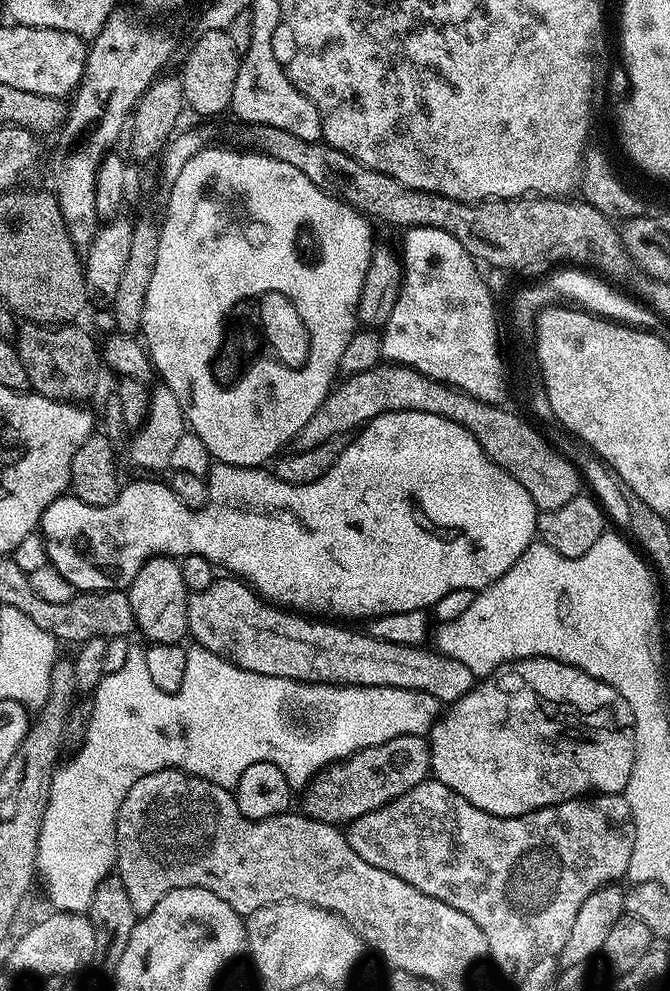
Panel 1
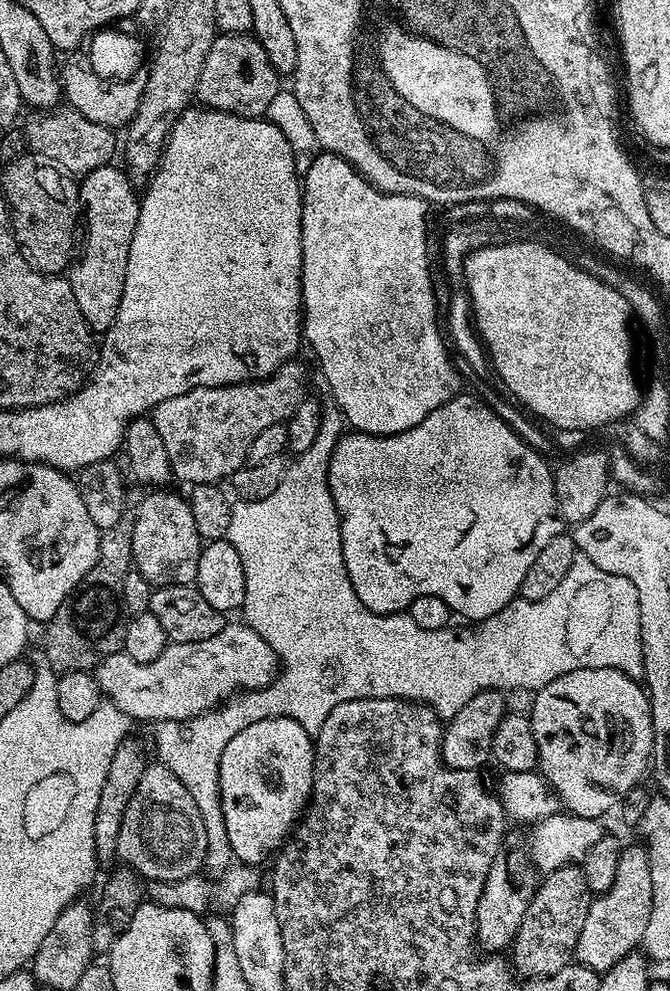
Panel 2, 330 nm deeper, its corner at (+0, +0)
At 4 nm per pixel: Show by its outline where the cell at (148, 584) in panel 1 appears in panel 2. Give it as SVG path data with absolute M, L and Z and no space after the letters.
M149 491L142 506L138 506L138 518L134 522L132 563L135 571L157 588L164 588L168 584L192 584L198 574L202 547L198 526L194 526L194 514L187 499L168 491Z

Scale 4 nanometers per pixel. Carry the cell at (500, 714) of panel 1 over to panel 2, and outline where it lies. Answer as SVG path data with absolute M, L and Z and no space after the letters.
M583 668L582 670L570 670L570 674L562 674L562 678L554 678L546 686L535 689L532 700L532 712L530 719L534 738L538 746L538 772L544 777L545 782L560 797L561 805L574 816L603 817L603 812L611 808L619 809L628 799L628 795L641 783L640 779L646 776L652 759L652 701L646 691L645 685L639 679L625 674L622 670L613 668Z

